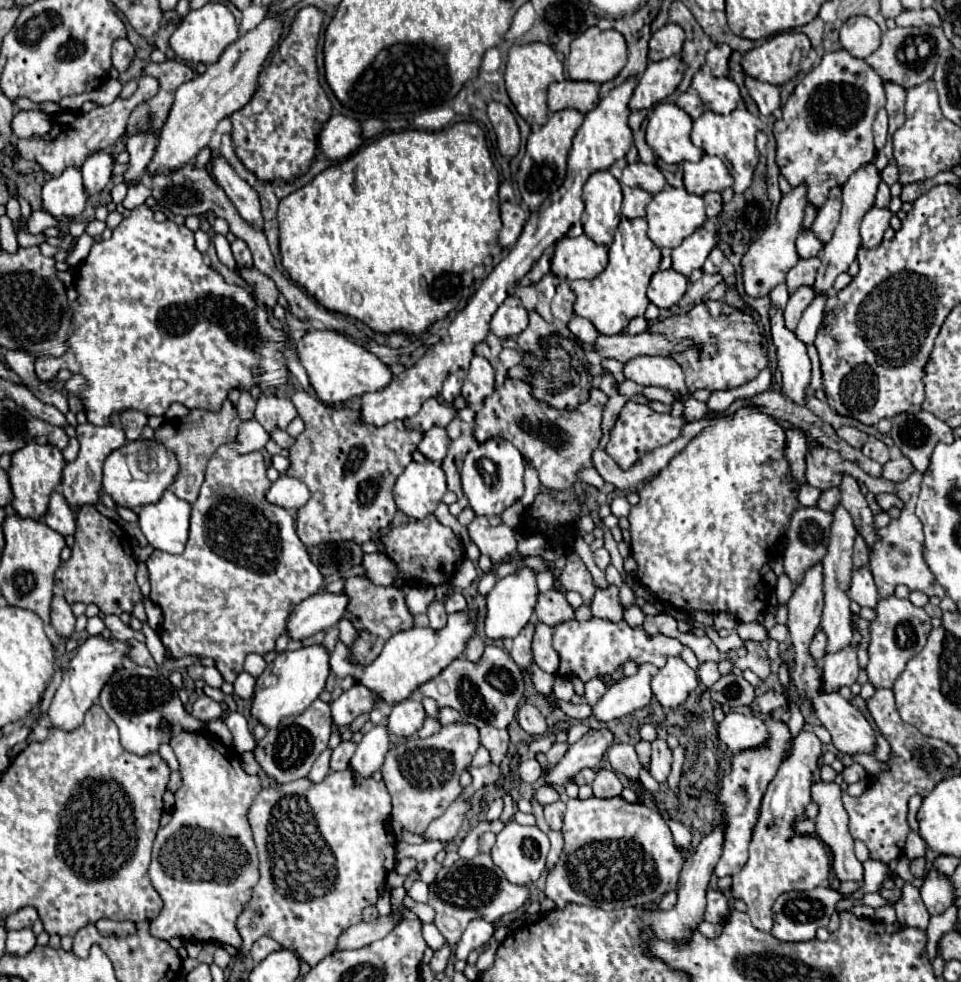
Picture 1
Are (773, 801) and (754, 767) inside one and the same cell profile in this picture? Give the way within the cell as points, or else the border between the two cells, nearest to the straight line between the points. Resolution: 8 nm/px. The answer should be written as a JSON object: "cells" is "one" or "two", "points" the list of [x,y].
{"cells":"two","points":[[748,850],[756,822],[760,817],[760,806],[764,794],[767,792],[769,783],[777,774],[778,768],[781,766],[786,754]]}

